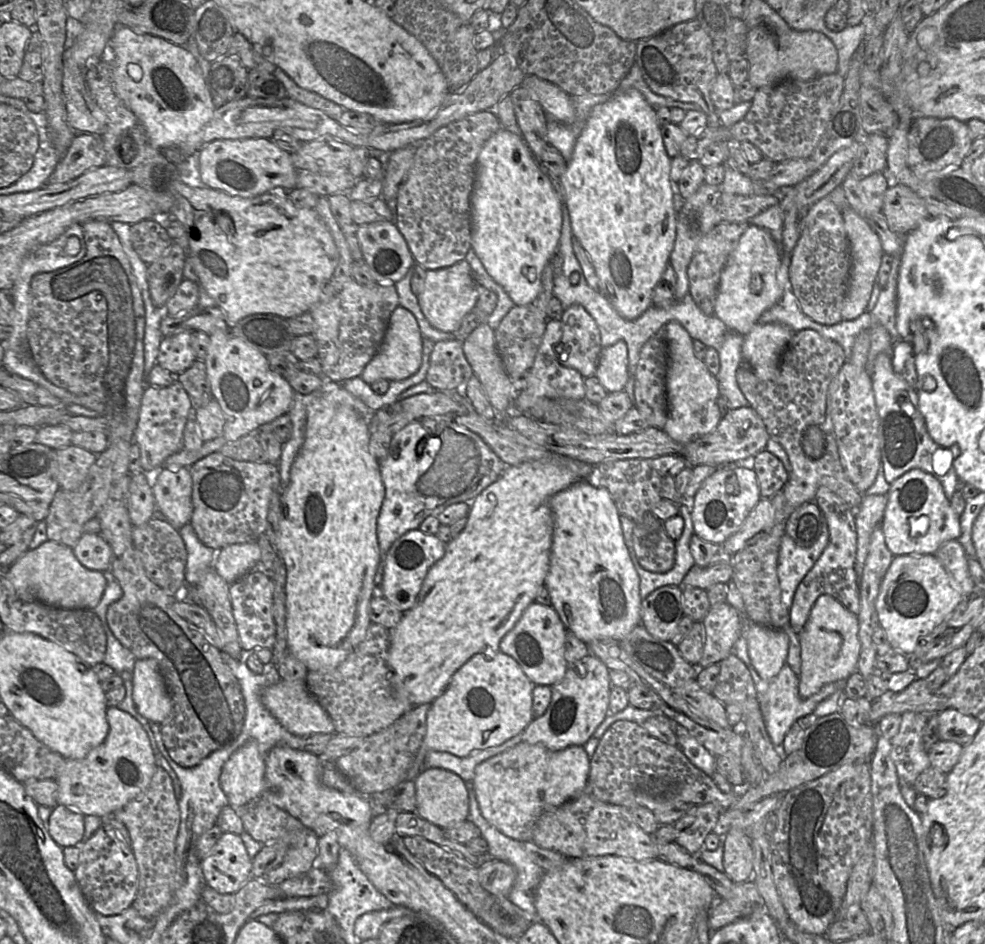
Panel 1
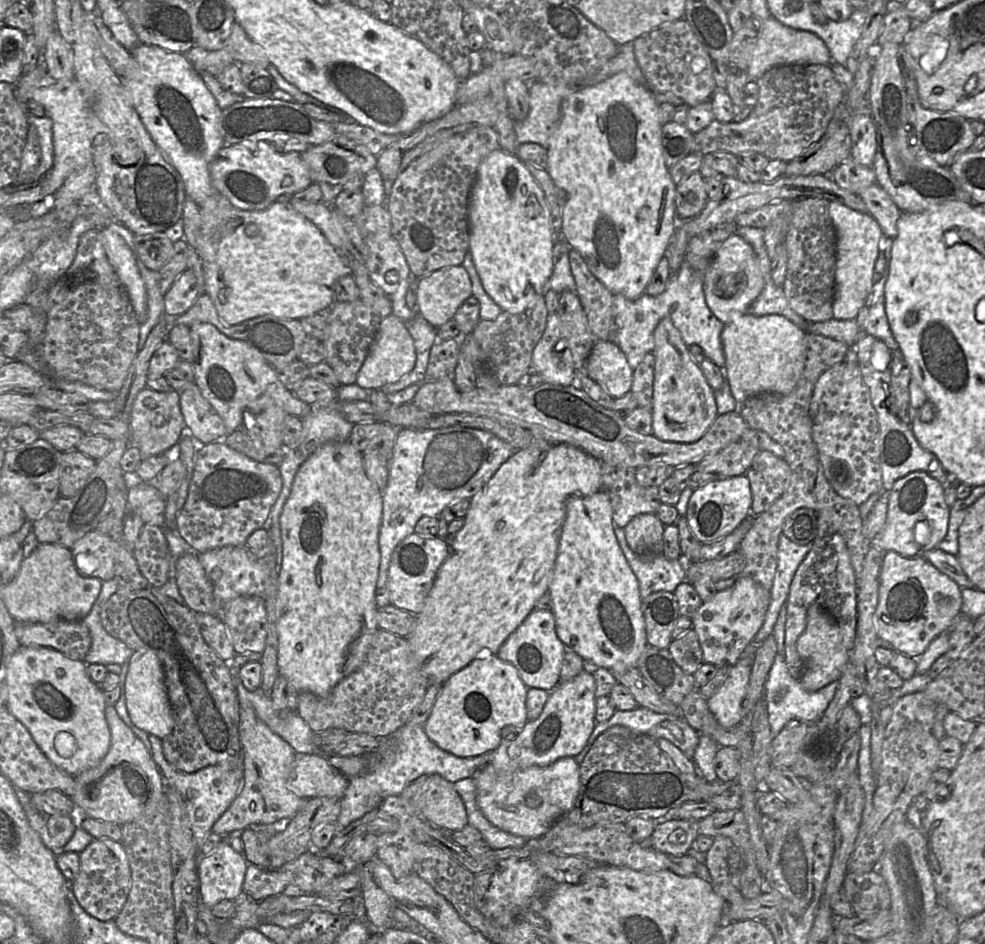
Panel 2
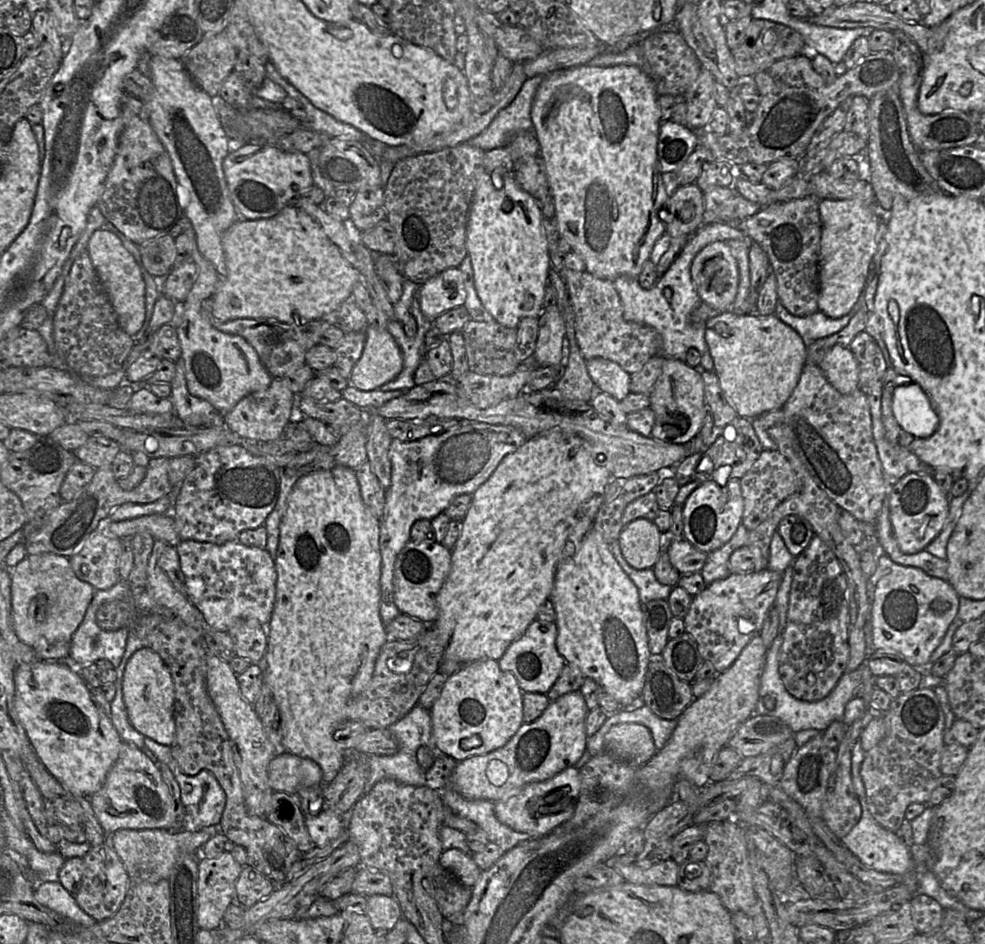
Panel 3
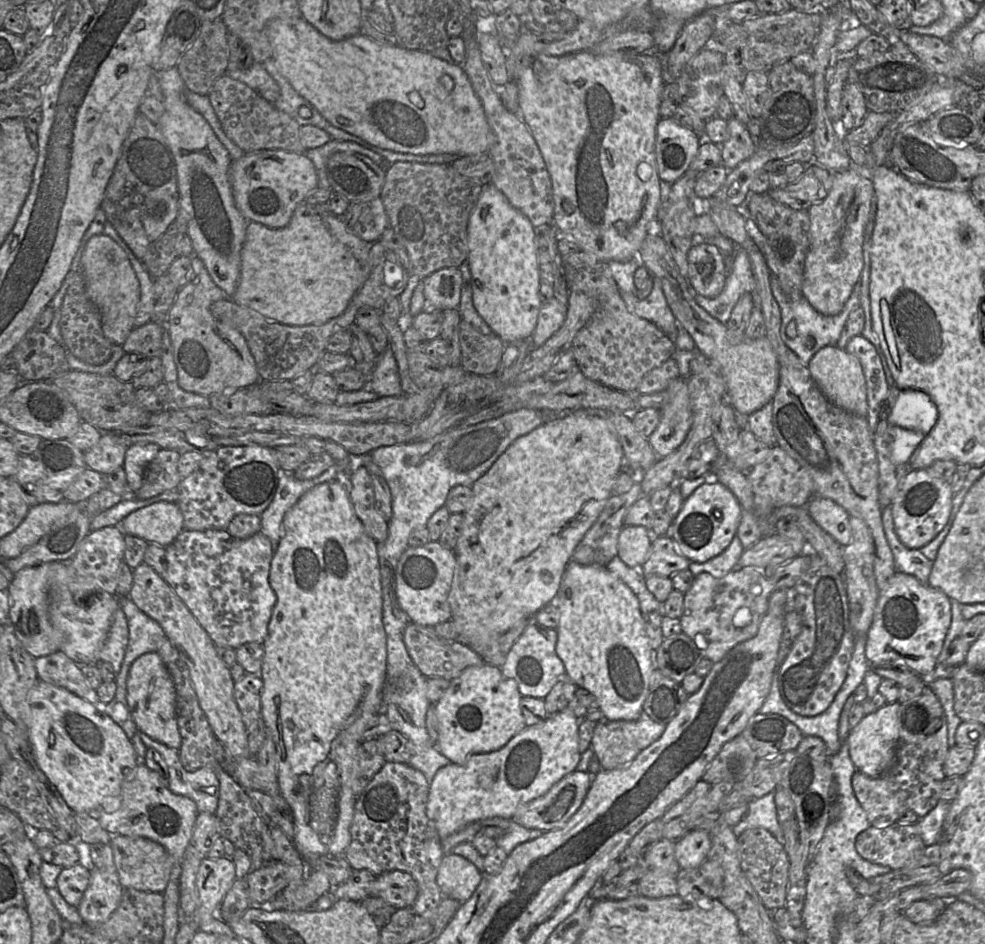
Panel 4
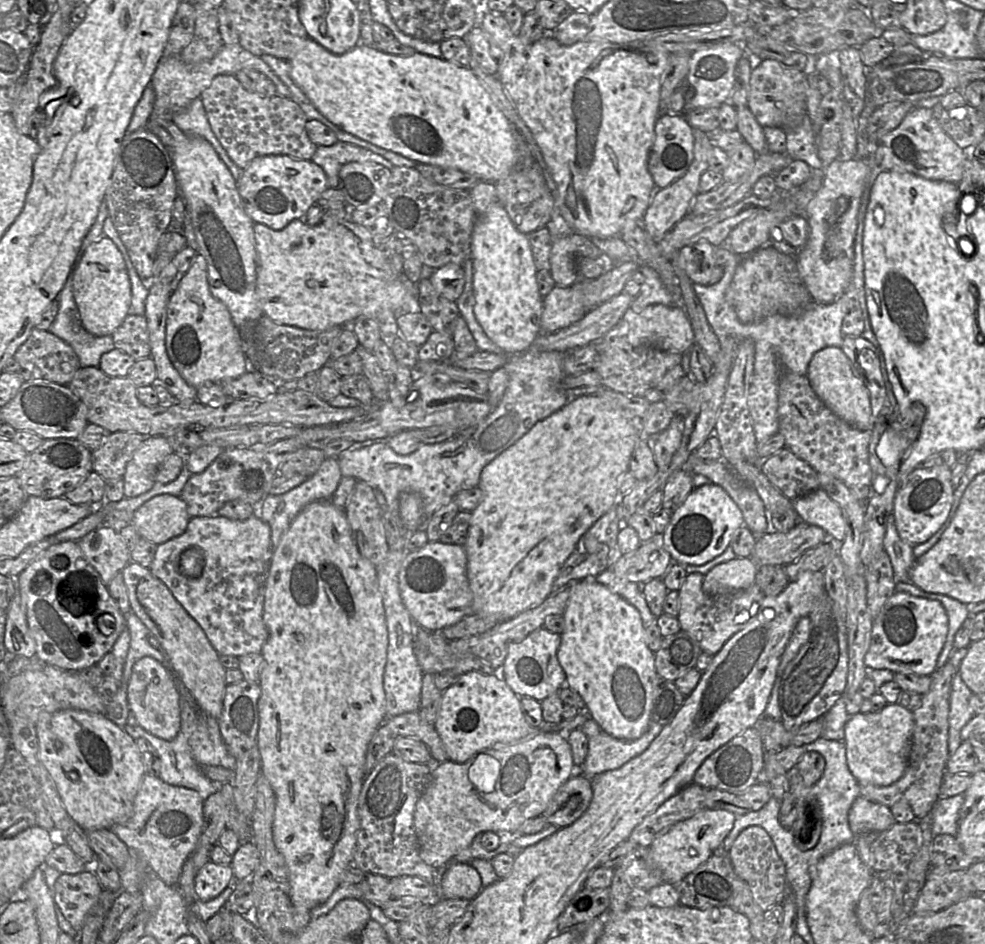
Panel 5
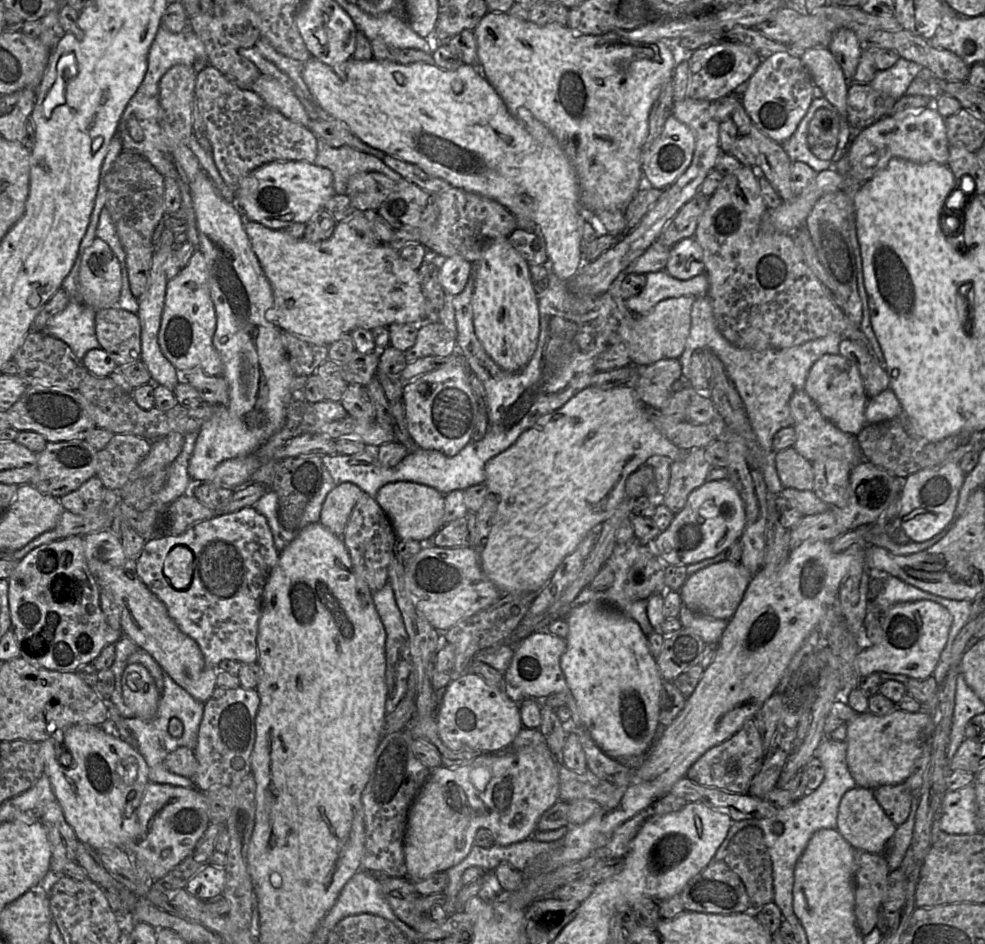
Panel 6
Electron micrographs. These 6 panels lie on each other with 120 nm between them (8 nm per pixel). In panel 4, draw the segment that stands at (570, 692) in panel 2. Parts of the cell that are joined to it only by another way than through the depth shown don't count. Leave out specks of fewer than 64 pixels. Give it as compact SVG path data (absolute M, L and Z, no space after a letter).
M566 707L554 715L548 715L546 720L537 725L526 725L499 750L472 754L462 765L451 762L441 767L430 783L426 807L427 816L435 824L440 839L444 840L466 825L482 819L512 819L522 804L542 796L564 776L575 771L581 757L578 748L579 723L580 719Z

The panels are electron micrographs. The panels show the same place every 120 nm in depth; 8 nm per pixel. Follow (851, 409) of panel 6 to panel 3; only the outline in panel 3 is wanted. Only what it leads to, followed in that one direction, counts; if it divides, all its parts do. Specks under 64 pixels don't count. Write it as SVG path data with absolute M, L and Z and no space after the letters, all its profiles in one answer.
M832 347L820 362L819 368L841 394L852 394L859 389L858 362L849 347Z

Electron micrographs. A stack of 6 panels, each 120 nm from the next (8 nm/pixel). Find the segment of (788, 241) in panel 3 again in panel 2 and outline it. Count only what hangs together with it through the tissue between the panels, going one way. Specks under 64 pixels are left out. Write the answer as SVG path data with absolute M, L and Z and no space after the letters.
M801 198L772 201L756 210L739 214L734 222L739 226L765 229L784 211L791 209L793 215L786 235L785 247L788 255L787 271L783 290L791 308L808 322L822 322L833 318L836 267L836 231L829 215L830 201L823 198Z

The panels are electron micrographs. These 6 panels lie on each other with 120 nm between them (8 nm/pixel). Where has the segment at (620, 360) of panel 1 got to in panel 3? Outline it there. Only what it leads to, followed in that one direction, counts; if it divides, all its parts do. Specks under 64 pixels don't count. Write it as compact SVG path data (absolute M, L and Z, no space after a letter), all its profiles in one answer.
M596 357L587 360L586 367L596 390L609 394L619 402L631 392L630 374L616 362Z

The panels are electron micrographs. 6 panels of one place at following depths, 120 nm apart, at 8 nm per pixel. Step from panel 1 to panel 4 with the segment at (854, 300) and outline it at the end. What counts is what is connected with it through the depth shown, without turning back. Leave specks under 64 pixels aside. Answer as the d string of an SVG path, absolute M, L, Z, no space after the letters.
M848 169L833 173L833 185L821 202L808 208L809 249L805 258L803 296L819 313L839 314L861 277L864 267L864 230L874 196L872 171Z

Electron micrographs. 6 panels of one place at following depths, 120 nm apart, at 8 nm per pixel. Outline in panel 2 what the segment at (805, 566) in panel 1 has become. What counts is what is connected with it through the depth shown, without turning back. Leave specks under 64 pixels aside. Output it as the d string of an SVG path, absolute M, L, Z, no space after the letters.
M783 533L779 536L777 567L773 586L770 591L771 600L764 622L752 641L752 644L756 645L761 643L769 635L772 635L779 612L787 601L793 577L799 565L810 551L811 545L812 543L797 545Z

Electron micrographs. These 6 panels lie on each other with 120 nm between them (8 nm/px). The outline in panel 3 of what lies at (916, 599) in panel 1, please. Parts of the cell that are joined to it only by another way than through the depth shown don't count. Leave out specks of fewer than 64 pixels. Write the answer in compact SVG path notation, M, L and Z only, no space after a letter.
M881 551L871 602L872 640L876 651L895 654L914 668L925 668L957 617L959 598L948 581L929 576L916 567L899 565Z

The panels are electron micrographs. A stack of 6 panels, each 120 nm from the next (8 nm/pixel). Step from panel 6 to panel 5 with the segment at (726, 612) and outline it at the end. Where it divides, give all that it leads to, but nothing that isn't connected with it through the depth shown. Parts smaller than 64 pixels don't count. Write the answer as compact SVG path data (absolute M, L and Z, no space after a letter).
M737 557L718 564L705 574L702 589L711 596L747 589L755 583L757 569L750 557Z

